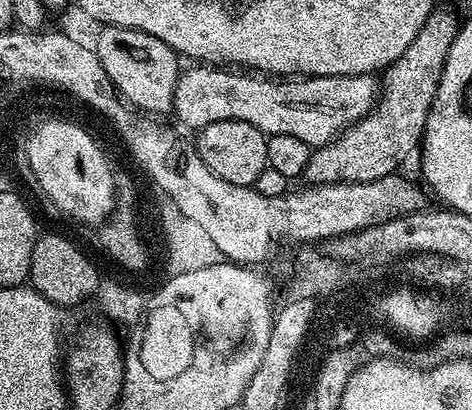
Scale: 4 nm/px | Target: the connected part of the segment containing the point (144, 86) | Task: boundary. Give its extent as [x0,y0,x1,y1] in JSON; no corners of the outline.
[96,25,179,117]

